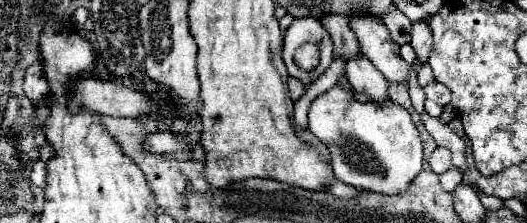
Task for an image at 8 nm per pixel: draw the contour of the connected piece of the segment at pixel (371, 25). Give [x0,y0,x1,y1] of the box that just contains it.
[351,17,411,83]

